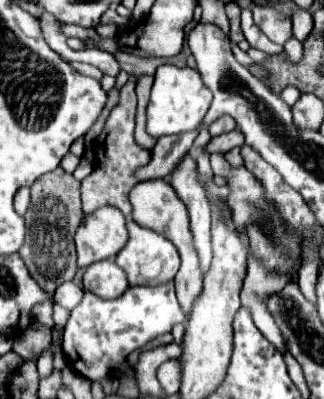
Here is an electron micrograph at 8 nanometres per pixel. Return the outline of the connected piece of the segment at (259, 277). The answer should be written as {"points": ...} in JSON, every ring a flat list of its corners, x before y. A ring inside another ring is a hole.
{"points":[[248,256,248,274,244,278,244,288,240,294,240,300,244,306,248,306,252,310,252,318,254,324,260,328,260,332,284,354,286,352,286,344,282,338,280,328,276,326,274,318,268,312,268,296,276,294,284,288,284,278,268,278,268,274,264,274,264,270,260,270,260,266,256,266,256,262,252,262,252,256]]}

